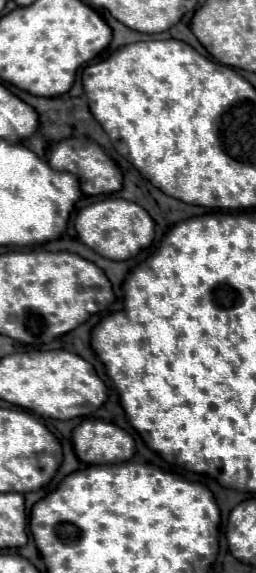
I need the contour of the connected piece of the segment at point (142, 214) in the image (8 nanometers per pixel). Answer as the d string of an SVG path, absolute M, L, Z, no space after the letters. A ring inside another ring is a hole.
M108 197L78 211L76 231L78 231L78 237L96 253L114 261L124 261L138 255L142 249L146 249L152 243L154 221L140 205L120 197Z

